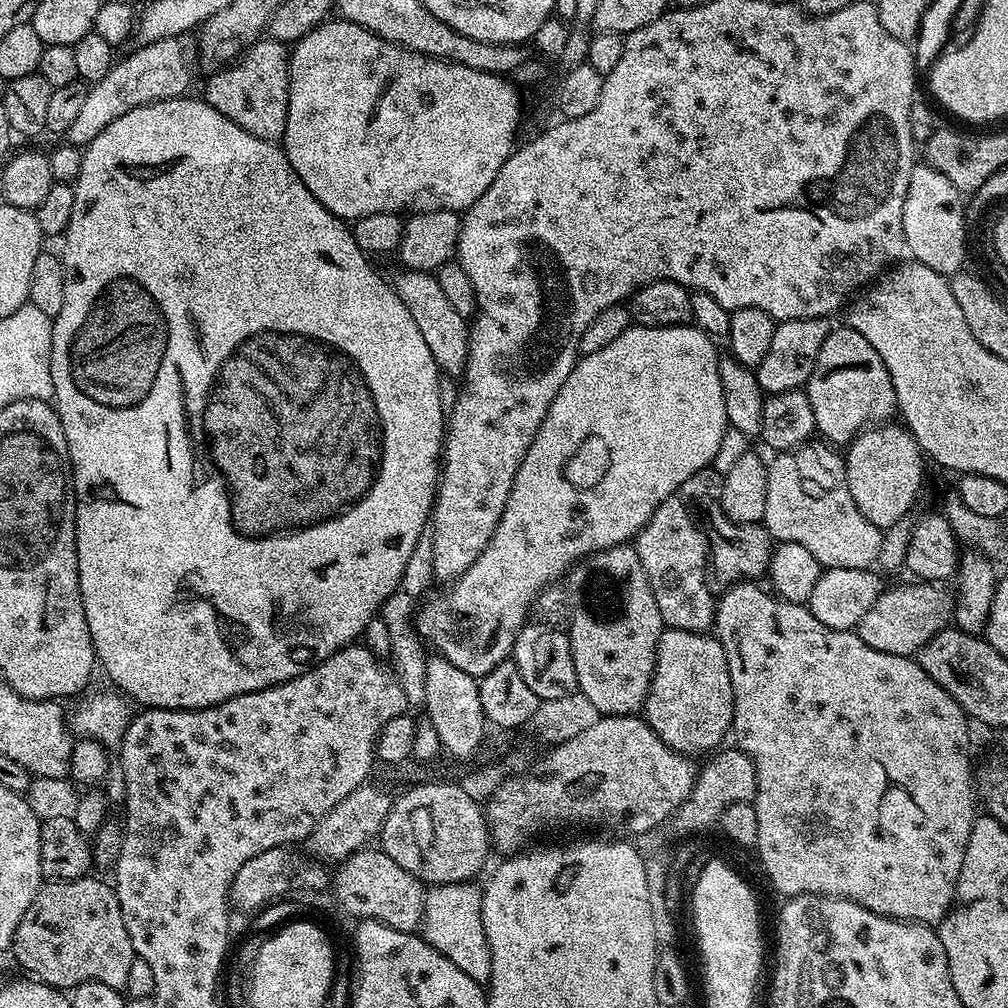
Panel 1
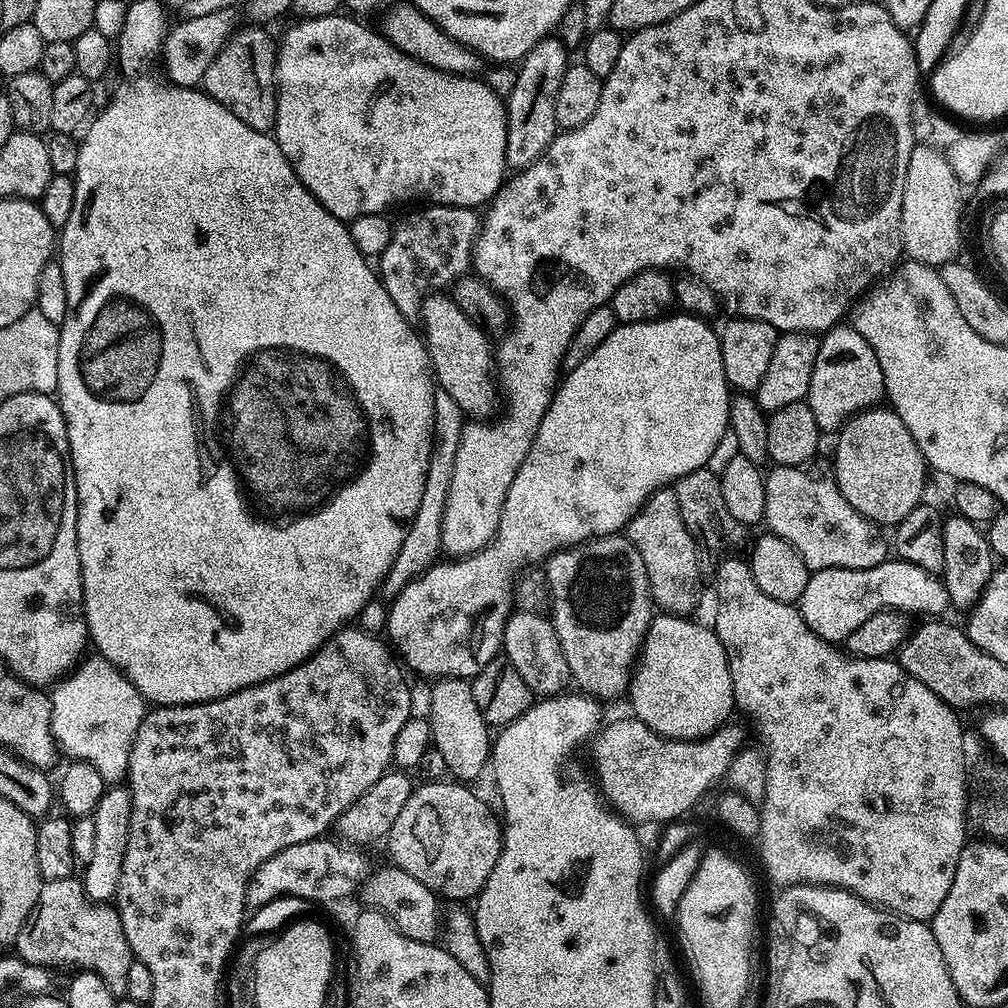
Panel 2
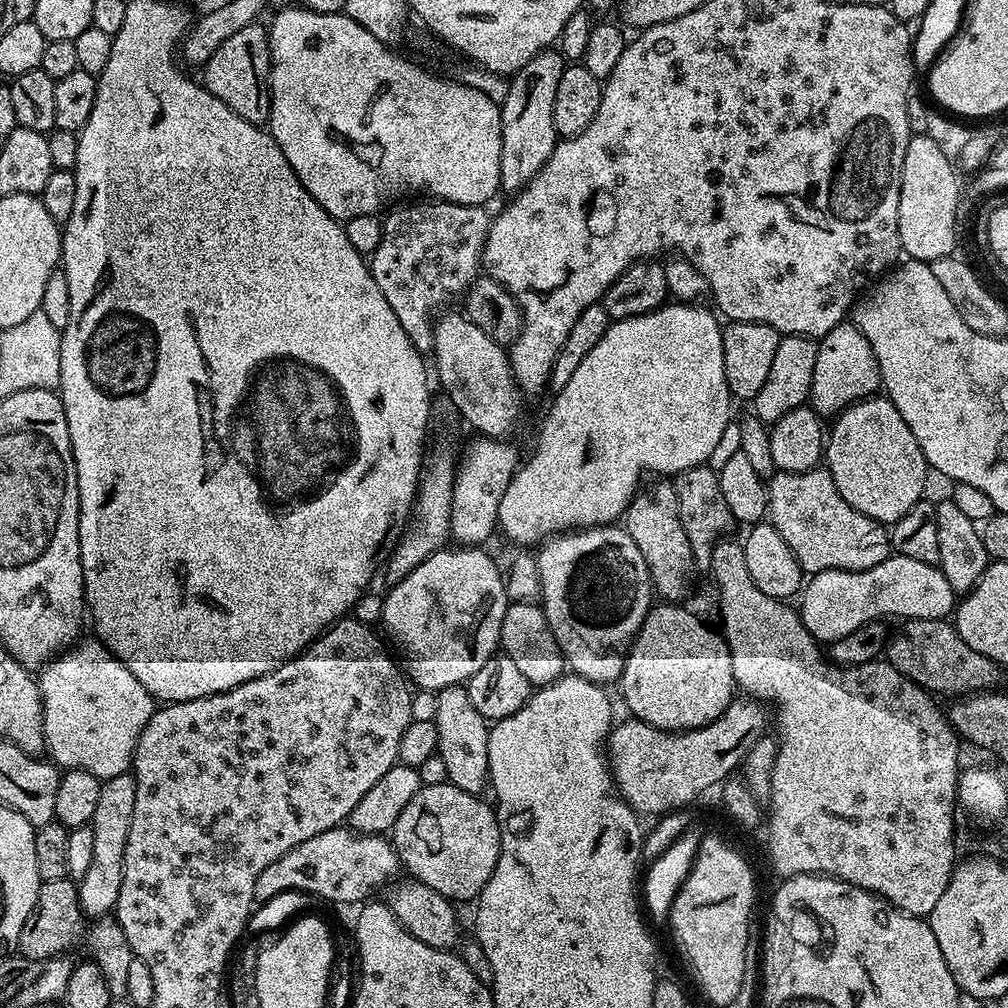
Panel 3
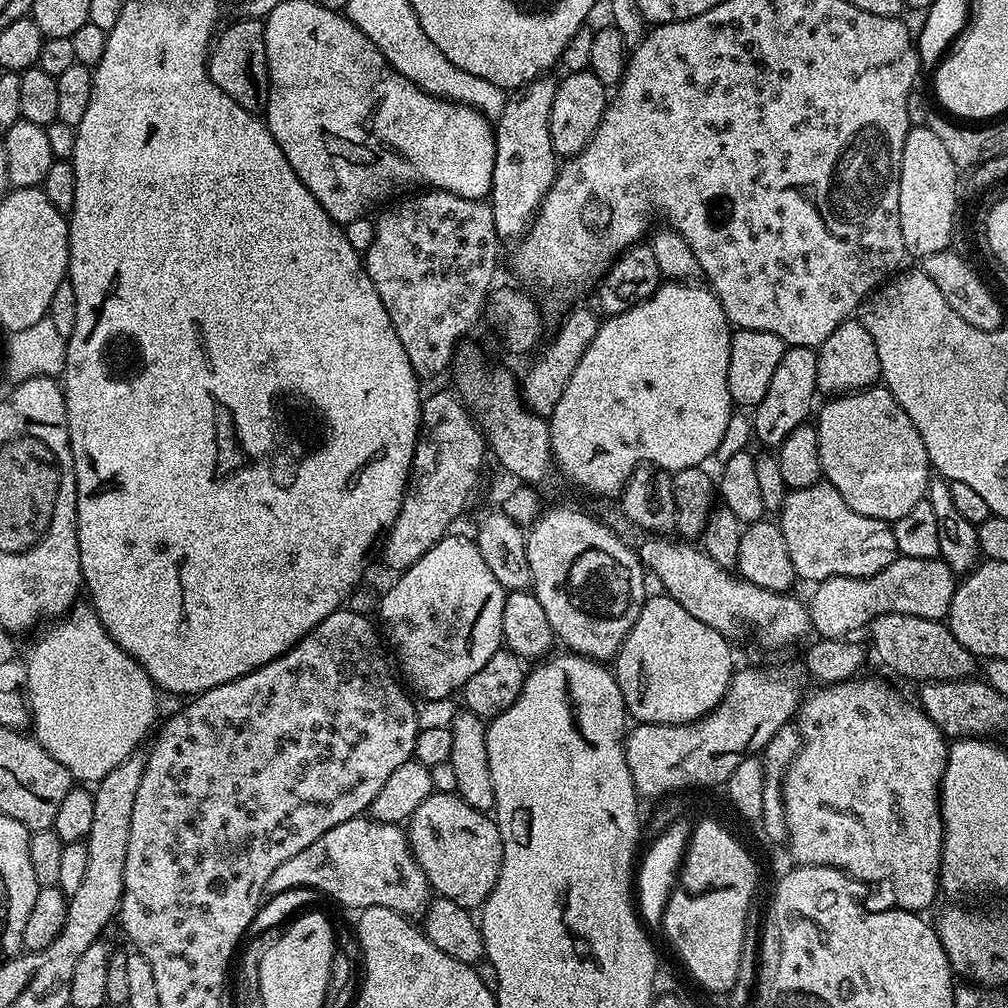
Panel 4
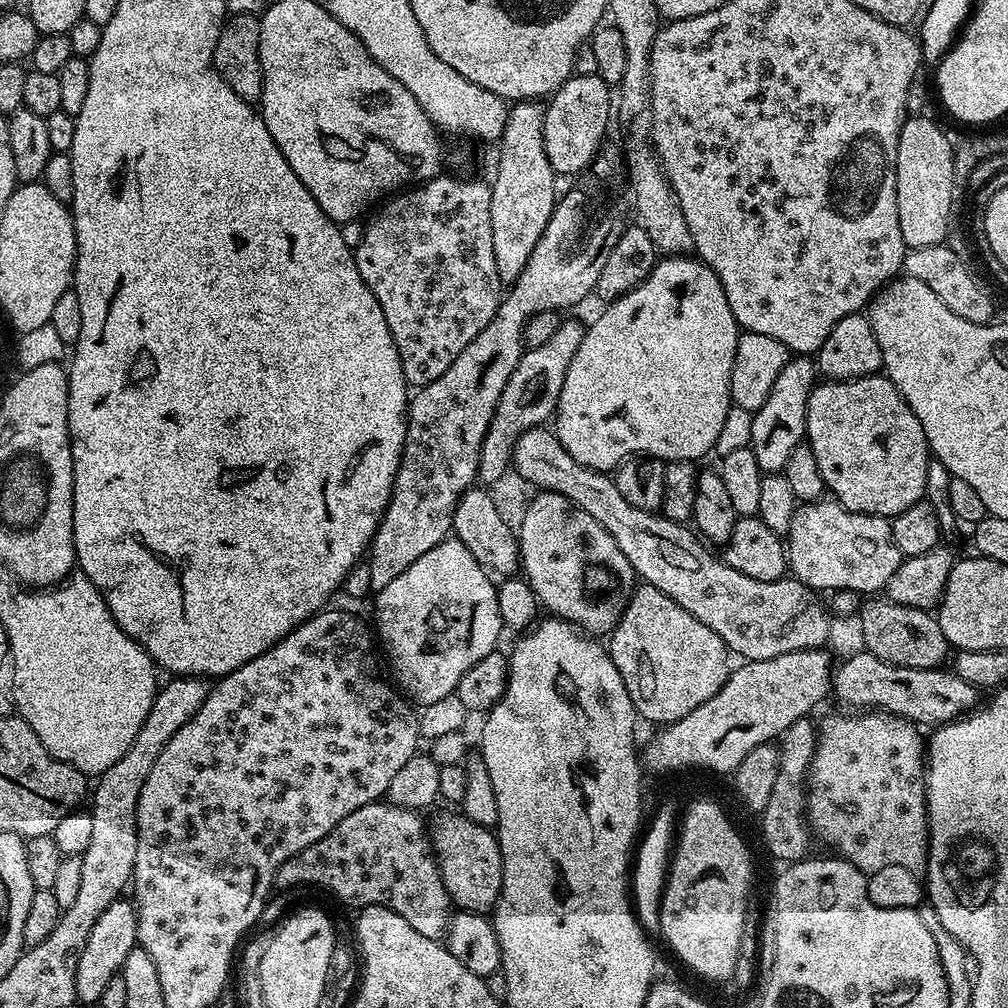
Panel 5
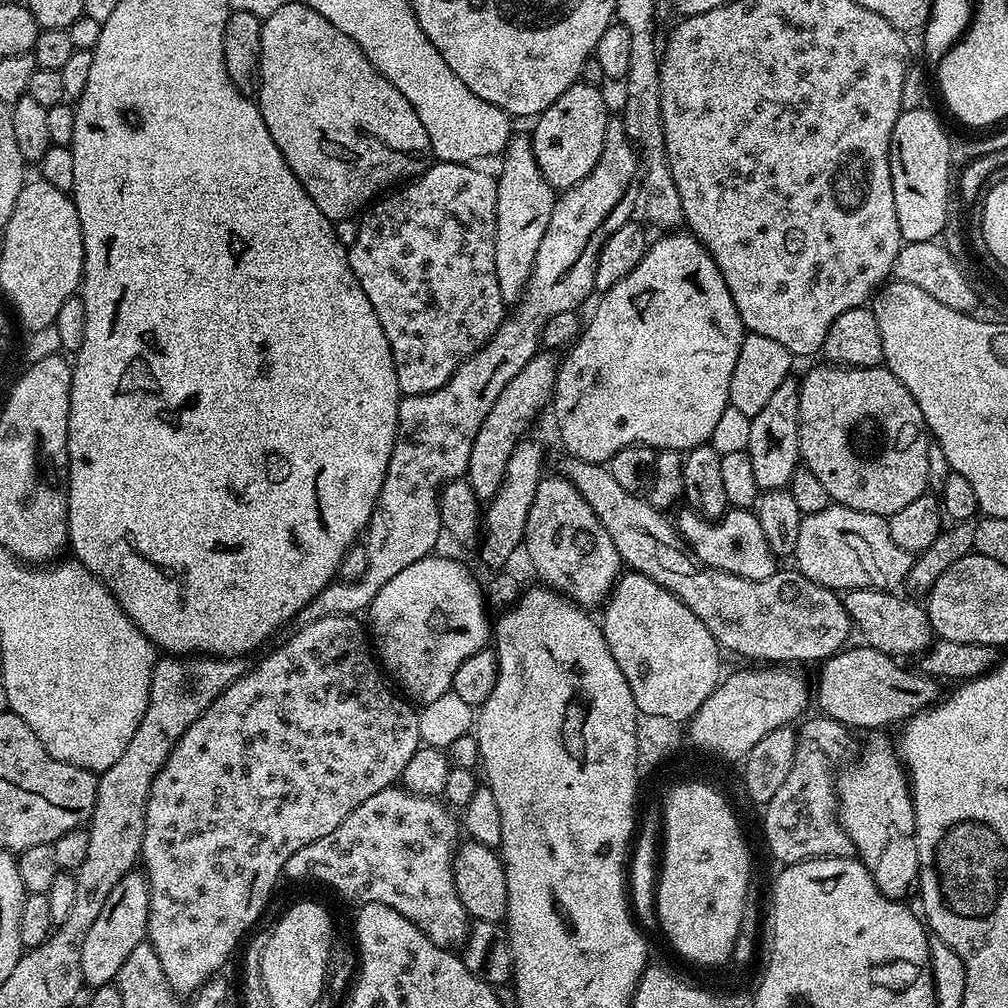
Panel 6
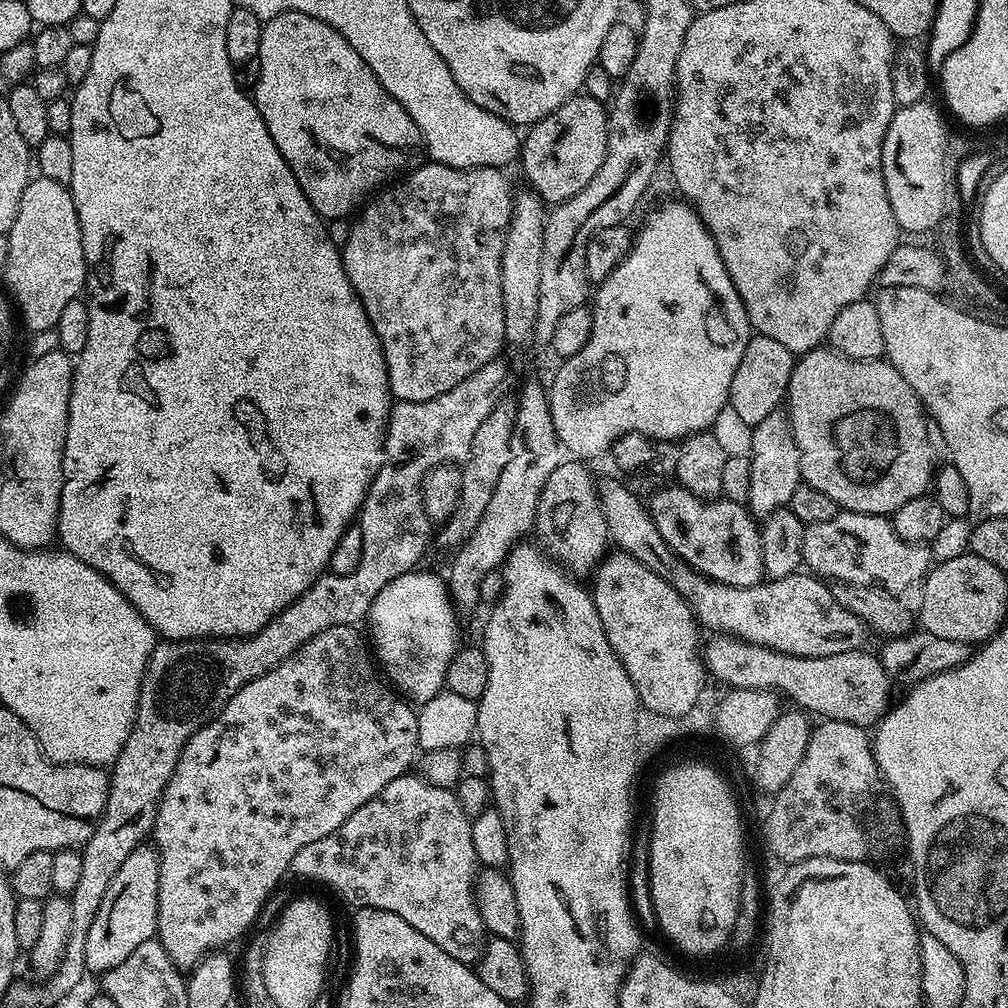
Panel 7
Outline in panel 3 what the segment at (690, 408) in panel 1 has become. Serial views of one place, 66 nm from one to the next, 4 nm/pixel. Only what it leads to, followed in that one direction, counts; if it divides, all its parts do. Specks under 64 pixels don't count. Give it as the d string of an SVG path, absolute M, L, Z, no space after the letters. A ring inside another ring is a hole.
M668 302L664 307L655 308L652 312L641 316L631 316L625 320L609 323L606 334L600 339L598 346L594 346L594 350L590 350L590 354L586 354L586 358L578 362L570 382L566 382L566 386L562 386L555 393L556 401L553 402L552 409L549 410L548 417L545 418L544 425L536 436L536 449L533 450L532 457L525 464L523 461L513 472L510 486L506 486L506 494L502 494L502 502L498 502L498 528L501 533L504 531L506 539L513 540L518 544L516 546L530 546L526 544L536 546L557 534L611 525L627 512L628 504L636 497L641 487L640 475L643 472L679 474L688 468L707 465L710 454L714 454L714 445L722 438L722 430L726 430L730 422L731 416L728 415L732 412L732 404L734 405L733 397L728 391L724 369L722 324L717 313L712 312L707 312L704 306ZM460 546L455 549L457 552L448 552L449 550L441 550L435 552L430 558L426 558L426 562L422 562L422 566L418 566L414 570L410 570L410 574L406 574L406 578L402 578L402 582L391 585L384 596L384 618L382 628L388 631L387 639L394 643L400 644L400 656L403 671L406 673L407 679L411 681L417 689L425 692L439 692L442 688L448 688L451 684L463 685L471 676L478 674L478 670L482 670L482 666L486 666L486 662L491 656L497 655L498 645L500 642L500 631L502 630L502 618L506 614L510 603L507 590L505 588L505 577L502 575L502 568L495 564L490 557L483 551L480 546Z

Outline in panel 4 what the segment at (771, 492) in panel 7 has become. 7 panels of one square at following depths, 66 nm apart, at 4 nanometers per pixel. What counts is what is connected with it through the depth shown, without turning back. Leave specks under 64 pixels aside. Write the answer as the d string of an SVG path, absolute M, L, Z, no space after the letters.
M785 347L782 362L778 362L778 370L774 370L774 378L770 378L770 387L766 390L766 398L762 398L762 402L756 407L754 415L751 417L755 439L761 440L765 449L779 449L780 443L787 438L790 430L805 423L813 415L812 399L818 396L816 353L817 349L814 348Z

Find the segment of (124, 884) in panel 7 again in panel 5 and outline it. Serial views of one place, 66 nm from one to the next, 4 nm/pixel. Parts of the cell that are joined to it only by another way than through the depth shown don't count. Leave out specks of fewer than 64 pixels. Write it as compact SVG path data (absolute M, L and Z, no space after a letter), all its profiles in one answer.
M121 898L110 902L98 922L94 922L94 930L90 930L90 938L78 958L78 966L74 974L77 1001L82 1005L99 1005L102 990L110 986L110 978L120 974L121 966L126 962L126 954L130 954L136 943L136 906L131 899Z

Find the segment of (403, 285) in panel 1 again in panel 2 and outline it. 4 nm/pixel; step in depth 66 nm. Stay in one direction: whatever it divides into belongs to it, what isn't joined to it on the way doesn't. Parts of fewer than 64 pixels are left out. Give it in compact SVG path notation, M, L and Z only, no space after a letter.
M440 290L425 295L418 320L424 323L422 336L428 346L428 362L432 365L435 383L446 390L446 394L452 395L465 414L482 411L491 402L492 392L494 396L494 354L484 337L485 329L466 318L466 314L462 314L462 310L458 310L452 301L451 295Z

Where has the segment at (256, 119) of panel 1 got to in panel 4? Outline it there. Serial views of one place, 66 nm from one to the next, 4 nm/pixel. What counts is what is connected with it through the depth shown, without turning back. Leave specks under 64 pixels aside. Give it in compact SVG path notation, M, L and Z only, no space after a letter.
M239 18L224 33L215 37L208 57L208 73L218 86L226 90L242 110L263 113L268 106L268 59L264 45L264 22L260 18Z

